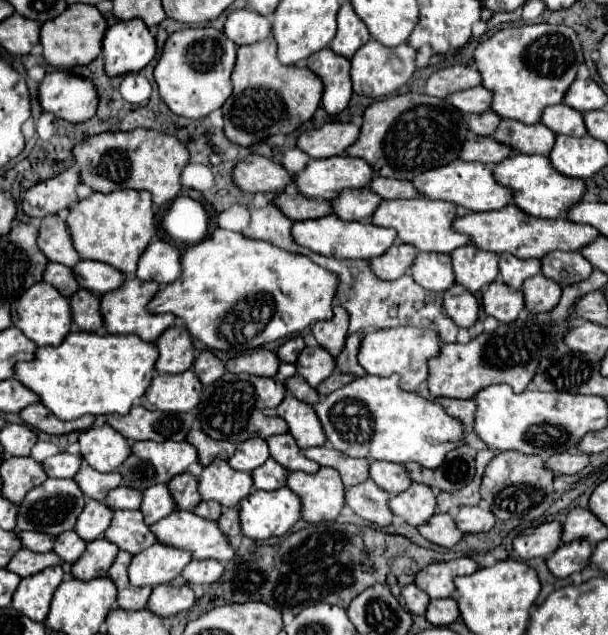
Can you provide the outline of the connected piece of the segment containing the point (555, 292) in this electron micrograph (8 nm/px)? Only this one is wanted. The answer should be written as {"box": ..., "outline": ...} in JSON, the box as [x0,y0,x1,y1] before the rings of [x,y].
{"box":[522,273,562,315],"outline":[[[542,273],[530,277],[522,285],[524,293],[524,309],[532,315],[552,311],[562,295],[562,289],[552,279],[546,279]]]}

